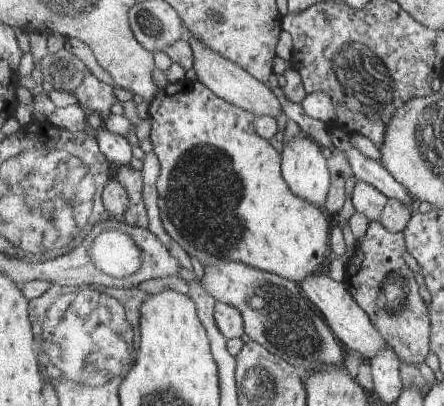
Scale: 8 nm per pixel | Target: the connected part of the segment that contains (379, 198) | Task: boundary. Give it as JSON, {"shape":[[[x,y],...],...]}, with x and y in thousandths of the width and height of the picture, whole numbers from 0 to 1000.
{"shape":[[[804,446],[791,483],[802,522],[824,532],[831,554],[856,539],[874,495],[867,478],[824,446]]]}

